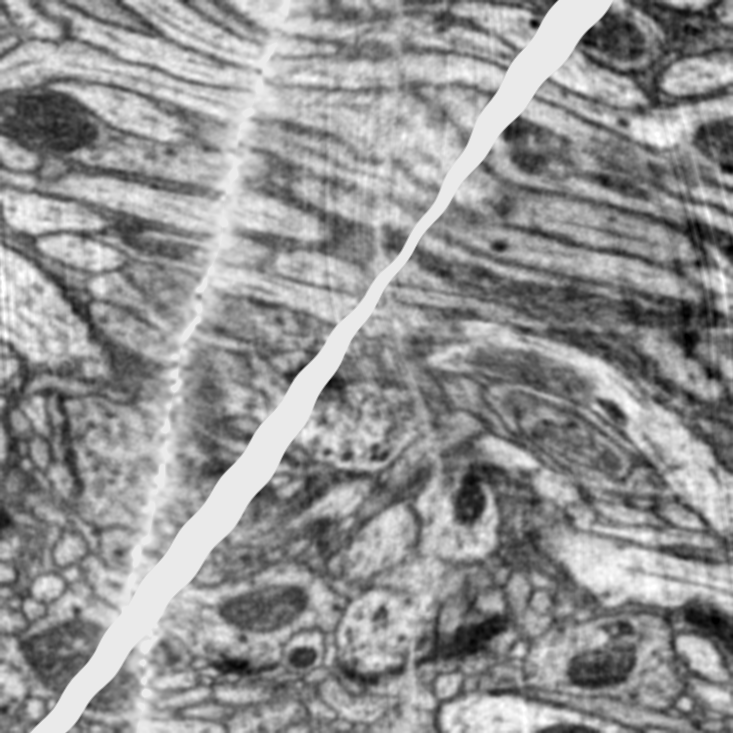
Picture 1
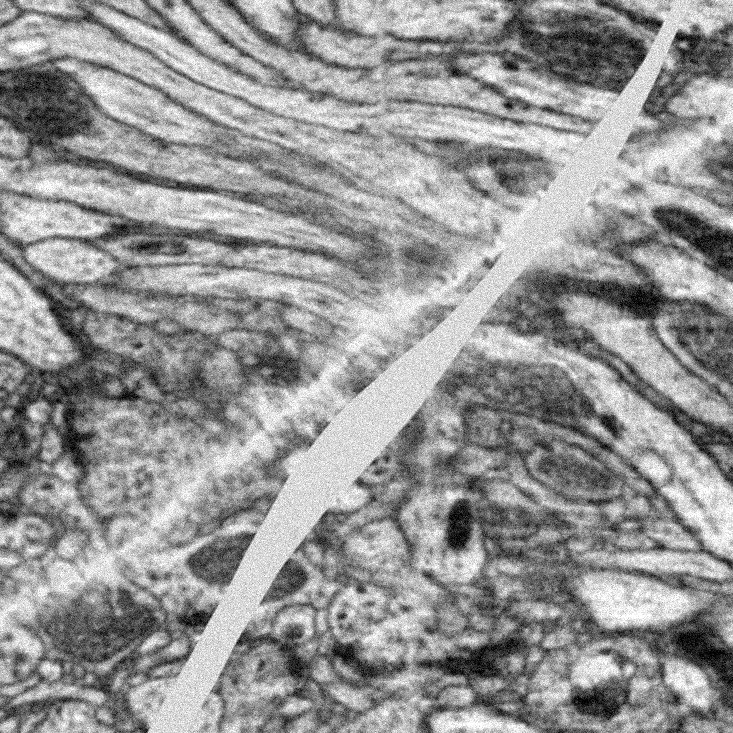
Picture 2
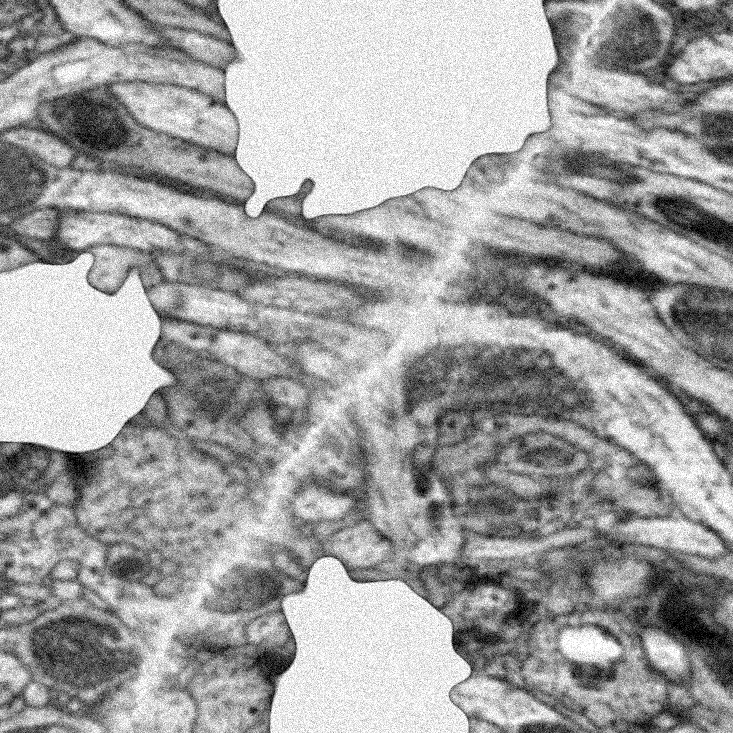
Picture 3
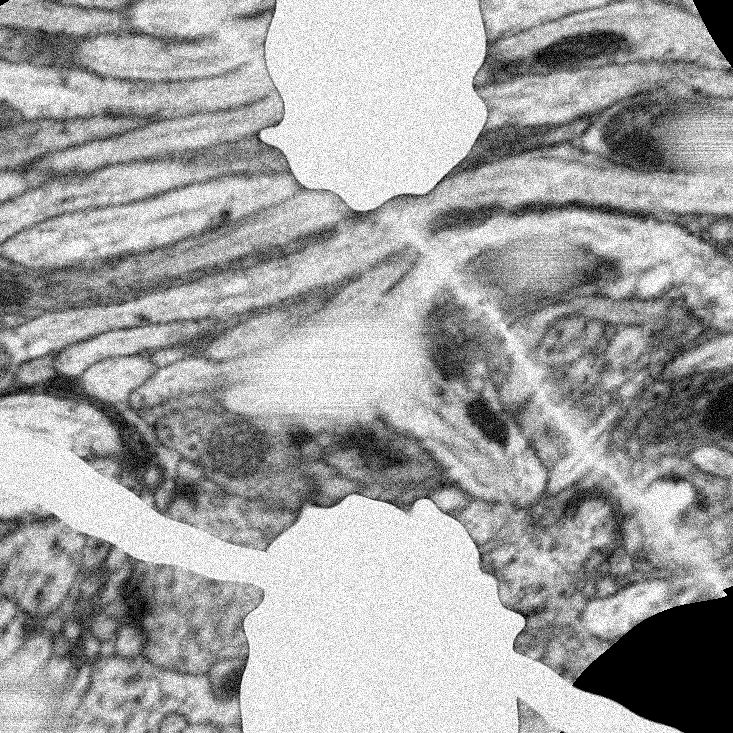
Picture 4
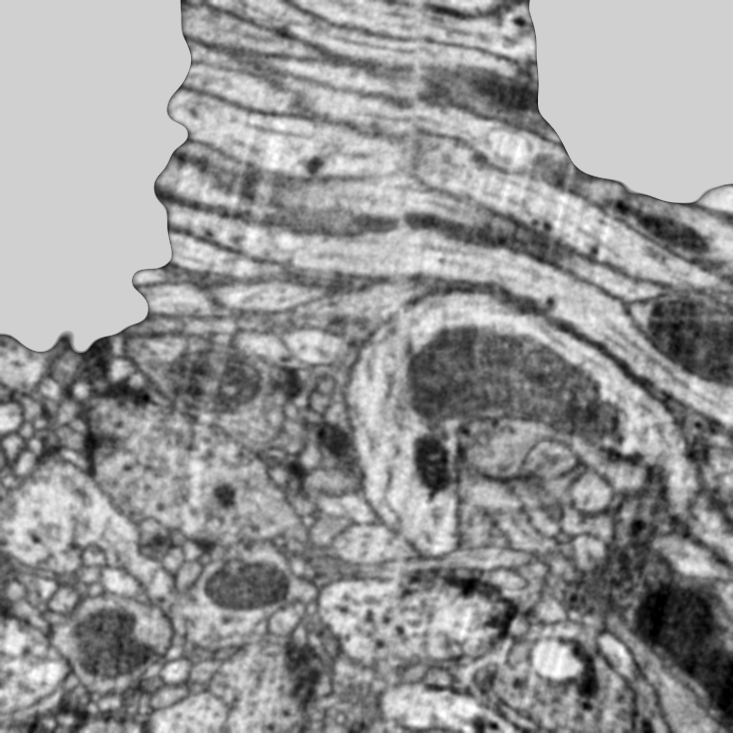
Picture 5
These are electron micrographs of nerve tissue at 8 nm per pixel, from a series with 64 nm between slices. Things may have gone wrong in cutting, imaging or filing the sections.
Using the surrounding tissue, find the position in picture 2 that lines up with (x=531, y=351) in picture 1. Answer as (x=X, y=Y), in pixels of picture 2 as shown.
(x=547, y=368)

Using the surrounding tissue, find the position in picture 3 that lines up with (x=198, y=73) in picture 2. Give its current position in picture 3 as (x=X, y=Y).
(x=216, y=58)

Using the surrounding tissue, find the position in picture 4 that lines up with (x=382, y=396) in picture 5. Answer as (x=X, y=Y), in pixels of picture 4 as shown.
(x=412, y=388)

